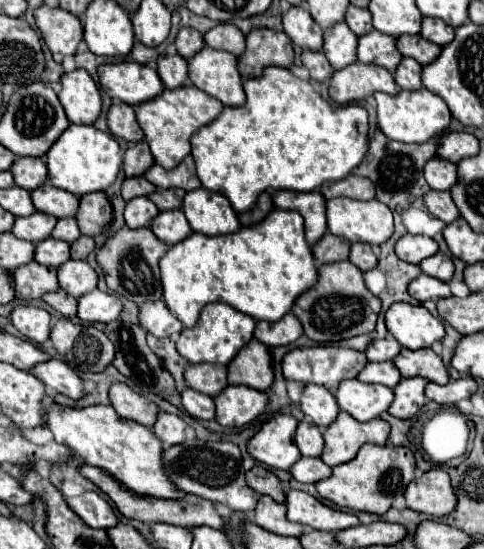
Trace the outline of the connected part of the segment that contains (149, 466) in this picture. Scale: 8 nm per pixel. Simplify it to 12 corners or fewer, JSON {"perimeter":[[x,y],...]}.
{"perimeter":[[53,403],[47,427],[139,495],[177,499],[163,445],[113,407]]}

